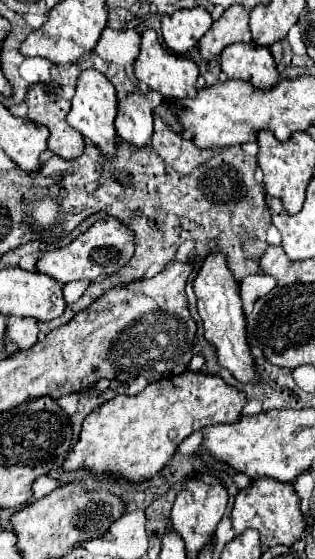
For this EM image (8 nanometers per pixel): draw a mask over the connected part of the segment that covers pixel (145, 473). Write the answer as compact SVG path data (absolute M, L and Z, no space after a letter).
M184 372L180 376L168 376L158 382L148 384L140 394L136 396L116 396L114 400L108 400L94 412L90 412L84 418L82 432L78 444L72 448L70 456L64 462L64 470L78 470L88 468L96 478L104 478L108 472L120 472L126 480L132 482L144 482L158 474L174 456L178 444L188 438L192 432L202 430L212 424L230 424L238 422L242 416L242 408L246 404L246 394L228 386L220 376L208 374L208 372Z

